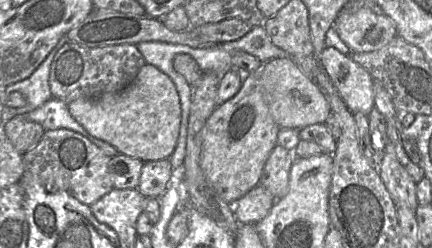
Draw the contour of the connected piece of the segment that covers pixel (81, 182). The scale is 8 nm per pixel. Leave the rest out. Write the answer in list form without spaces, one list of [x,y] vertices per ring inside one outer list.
[[[61,128],[44,131],[40,141],[23,154],[25,171],[37,178],[48,193],[66,191],[91,205],[113,189],[108,172],[110,157],[81,134]]]

